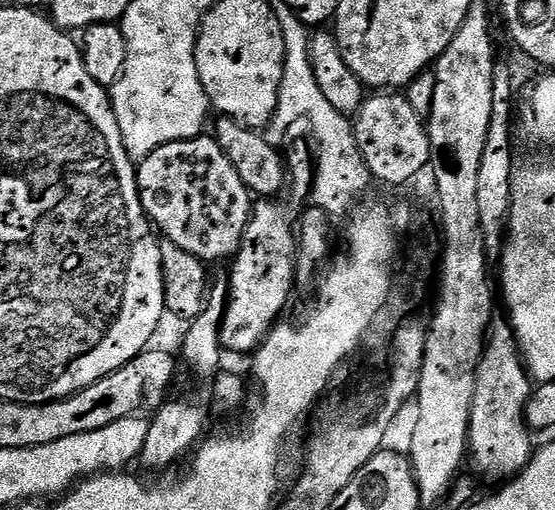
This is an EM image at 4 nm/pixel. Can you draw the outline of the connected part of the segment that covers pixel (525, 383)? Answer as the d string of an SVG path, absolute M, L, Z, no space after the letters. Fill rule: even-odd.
M496 316L487 332L487 345L477 367L477 387L473 395L471 430L469 442L469 461L475 464L474 472L480 478L506 482L519 476L533 456L531 449L532 430L529 428L526 412L527 401L533 392L533 381L529 376L515 340L515 330L506 316Z

